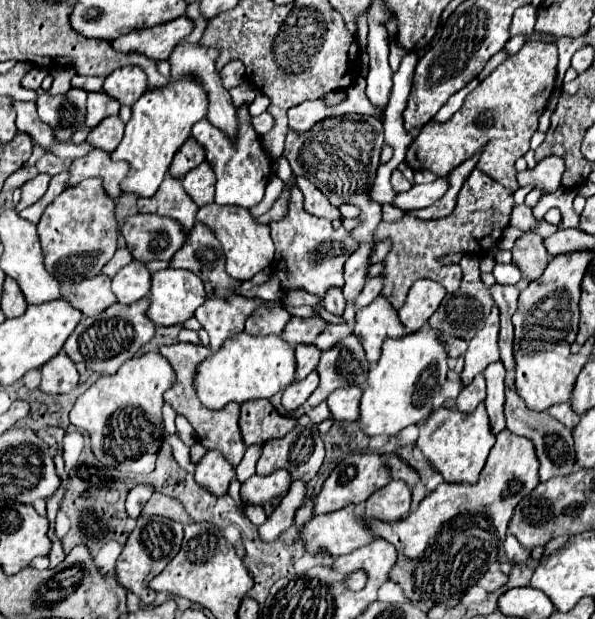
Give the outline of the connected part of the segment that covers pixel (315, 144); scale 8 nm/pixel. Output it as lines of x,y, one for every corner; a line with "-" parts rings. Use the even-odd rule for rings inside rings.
343,115
343,117
327,117
327,121
319,121
307,133
291,133
287,131
285,157
291,163
295,175
307,177
315,183
329,201
339,207
343,203
355,205
359,213
359,225
351,231
351,237
359,241
357,249
349,255
345,263
345,301
353,303
355,297
363,291
369,271
369,257
375,247
375,229
381,223
381,205
371,201
369,191
375,181
375,173
379,167
379,155
383,147
383,123
379,117
371,115
-
301,151
301,157
299,157
-
321,183
321,185
319,185

